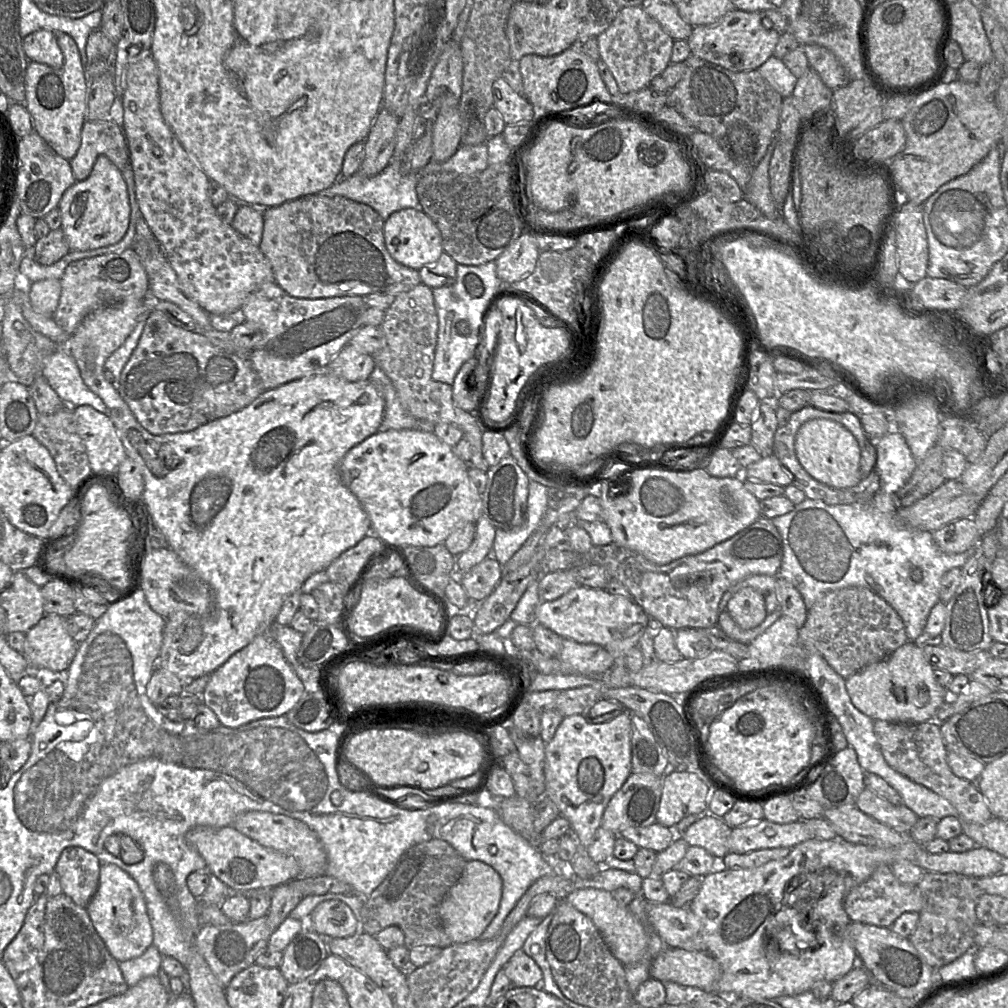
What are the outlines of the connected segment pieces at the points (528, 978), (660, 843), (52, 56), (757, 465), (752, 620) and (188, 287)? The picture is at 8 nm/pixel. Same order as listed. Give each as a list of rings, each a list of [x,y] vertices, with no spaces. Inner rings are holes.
[[[522,949],[517,951],[503,968],[512,986],[541,987],[542,971],[533,958]]]
[[[656,821],[648,826],[627,827],[617,835],[655,852],[665,850],[676,838],[674,831]]]
[[[46,29],[35,31],[23,39],[23,49],[29,61],[60,69],[64,56],[54,32]]]
[[[764,454],[763,457],[743,470],[743,479],[758,480],[786,487],[793,483],[794,475],[773,454]]]
[[[751,587],[736,592],[729,600],[726,610],[743,630],[759,626],[767,615],[764,596]]]
[[[152,54],[128,67],[122,103],[122,129],[143,218],[161,244],[184,290],[206,312],[239,313],[253,291],[274,281],[271,264],[259,246],[219,218],[208,194],[210,179],[192,161],[162,116],[158,68]]]

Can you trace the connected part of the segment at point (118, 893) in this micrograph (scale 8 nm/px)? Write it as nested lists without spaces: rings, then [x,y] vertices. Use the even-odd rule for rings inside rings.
[[[115,864],[100,867],[99,885],[86,910],[110,954],[118,961],[140,956],[153,945],[153,931],[143,894],[136,881]]]

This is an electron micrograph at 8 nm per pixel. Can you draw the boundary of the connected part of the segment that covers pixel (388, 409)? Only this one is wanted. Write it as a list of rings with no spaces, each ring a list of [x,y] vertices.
[[[376,367],[369,380],[379,389],[385,401],[384,415],[378,429],[379,432],[391,429],[434,432],[435,425],[433,423],[410,415],[403,408],[392,382],[380,369]]]

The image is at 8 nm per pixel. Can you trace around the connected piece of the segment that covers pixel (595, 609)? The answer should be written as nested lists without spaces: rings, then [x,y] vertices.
[[[576,587],[554,601],[543,601],[535,609],[536,623],[550,629],[563,639],[582,644],[597,644],[613,658],[612,666],[600,678],[604,689],[630,686],[629,671],[625,667],[626,652],[637,647],[645,632],[649,632],[651,619],[633,599],[611,595],[604,589]]]

